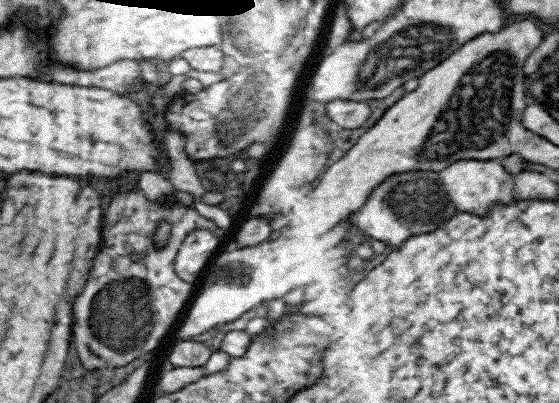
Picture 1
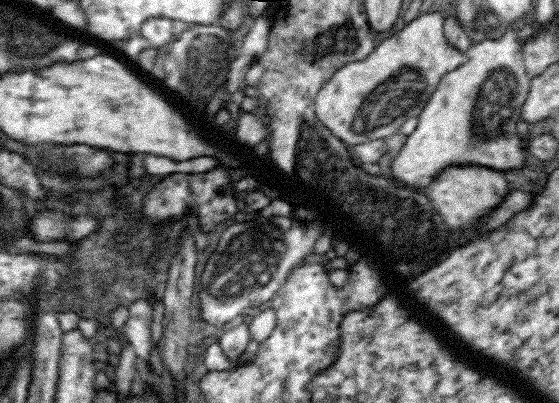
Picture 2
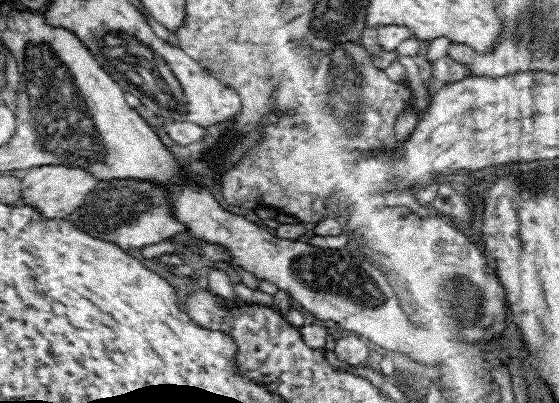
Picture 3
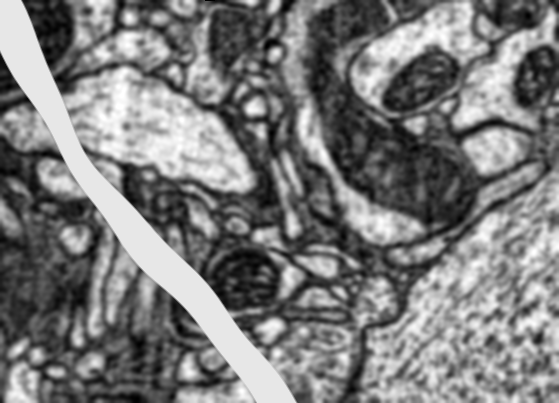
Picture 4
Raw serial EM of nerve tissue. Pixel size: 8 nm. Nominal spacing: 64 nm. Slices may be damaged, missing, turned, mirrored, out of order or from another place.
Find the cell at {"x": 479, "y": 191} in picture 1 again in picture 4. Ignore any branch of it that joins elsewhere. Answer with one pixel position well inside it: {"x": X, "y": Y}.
{"x": 497, "y": 147}

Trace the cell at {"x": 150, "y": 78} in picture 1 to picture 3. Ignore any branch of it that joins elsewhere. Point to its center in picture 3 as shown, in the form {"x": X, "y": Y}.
{"x": 439, "y": 46}

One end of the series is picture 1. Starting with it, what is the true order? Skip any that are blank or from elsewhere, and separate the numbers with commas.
1, 3, 2, 4

